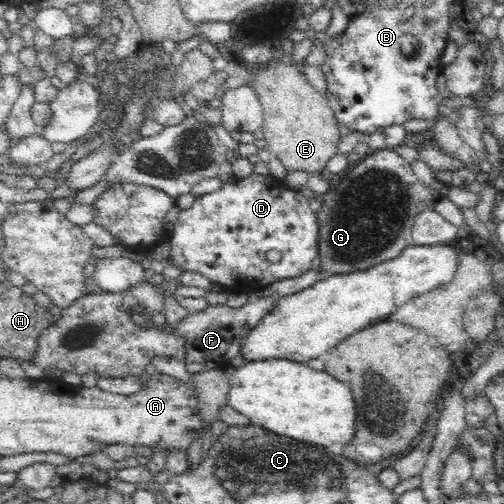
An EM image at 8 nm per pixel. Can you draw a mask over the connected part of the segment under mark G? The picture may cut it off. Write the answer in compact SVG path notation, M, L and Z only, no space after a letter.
M393 148L370 151L365 157L348 169L324 196L322 212L317 214L320 238L318 238L319 257L317 266L331 275L359 272L366 268L393 260L413 245L411 226L418 212L434 204L441 196L422 186L410 170L407 161Z

